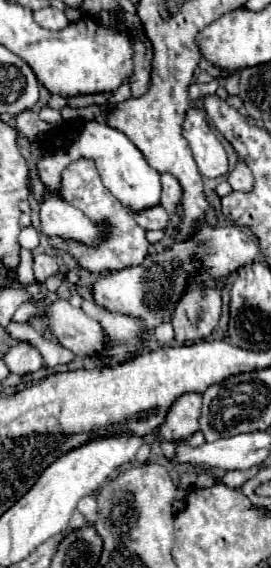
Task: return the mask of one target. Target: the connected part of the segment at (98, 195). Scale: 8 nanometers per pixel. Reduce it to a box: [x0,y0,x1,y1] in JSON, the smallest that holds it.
[47,158,149,274]

